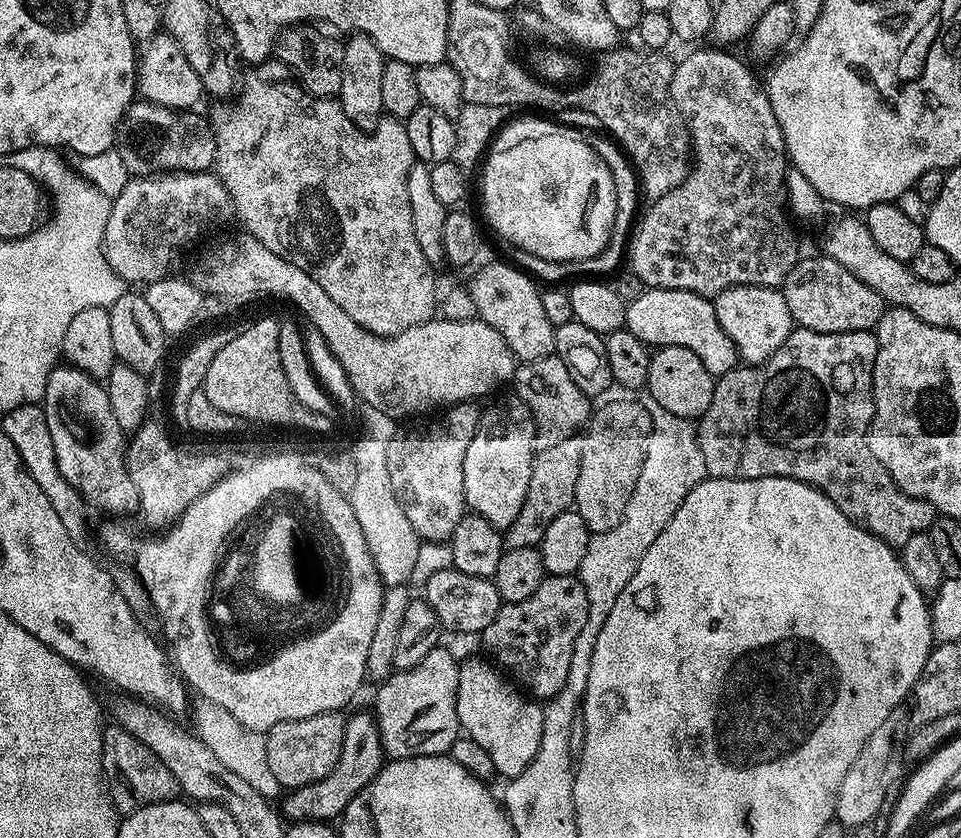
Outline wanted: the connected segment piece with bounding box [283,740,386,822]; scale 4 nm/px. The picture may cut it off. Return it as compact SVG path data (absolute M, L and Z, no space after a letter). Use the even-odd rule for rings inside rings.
M348 740L348 748L342 746L340 761L326 774L324 780L314 782L310 786L291 789L284 800L285 817L293 816L296 822L318 820L332 822L344 815L346 806L350 806L352 799L376 777L386 763L384 749L376 752L376 748L356 748L356 740Z

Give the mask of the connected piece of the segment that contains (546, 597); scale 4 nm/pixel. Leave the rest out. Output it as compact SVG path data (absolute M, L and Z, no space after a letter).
M545 575L542 586L538 586L538 590L530 594L530 598L500 607L498 618L494 618L494 622L490 622L490 626L486 626L482 633L484 648L493 657L488 656L521 689L527 690L537 701L547 702L558 694L558 690L562 690L566 674L570 674L570 654L574 654L574 638L578 638L578 630L582 630L582 625L586 623L587 613L586 586L582 586L579 578Z

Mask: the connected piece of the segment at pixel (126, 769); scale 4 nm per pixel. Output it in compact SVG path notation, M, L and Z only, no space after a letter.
M115 722L109 723L102 734L102 766L104 783L108 785L108 793L117 813L137 812L139 808L175 800L181 795L178 778L170 774L162 758Z

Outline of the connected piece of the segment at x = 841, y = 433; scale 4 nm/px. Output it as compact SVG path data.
M797 327L778 346L778 350L765 364L756 366L737 366L730 369L724 376L719 377L713 386L713 398L707 407L704 416L701 416L696 424L696 441L702 450L702 462L706 462L708 476L718 480L749 480L750 478L766 478L767 476L785 476L794 478L798 482L806 482L814 486L822 494L826 494L850 519L861 524L867 532L873 532L882 542L886 542L894 550L904 547L914 534L927 532L938 517L936 507L930 502L919 500L913 496L907 496L899 486L890 478L886 466L870 454L868 445L868 427L872 425L872 419L876 417L876 407L872 401L872 367L874 358L878 354L876 337L871 331L844 332L844 333L816 333L814 330Z

